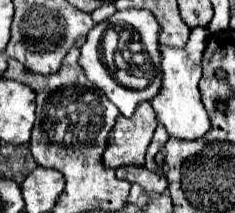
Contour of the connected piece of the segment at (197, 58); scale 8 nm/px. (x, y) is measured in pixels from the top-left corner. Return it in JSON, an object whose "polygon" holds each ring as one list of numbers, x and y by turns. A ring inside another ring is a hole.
{"polygon":[[193,28,189,42,183,48,161,44,161,90,157,98,151,100,151,106,157,114,157,120,167,128,169,136,197,140,203,138,209,130,209,116,201,104,201,94,197,82,201,78,201,56,205,50,205,38,209,32,205,28]]}

